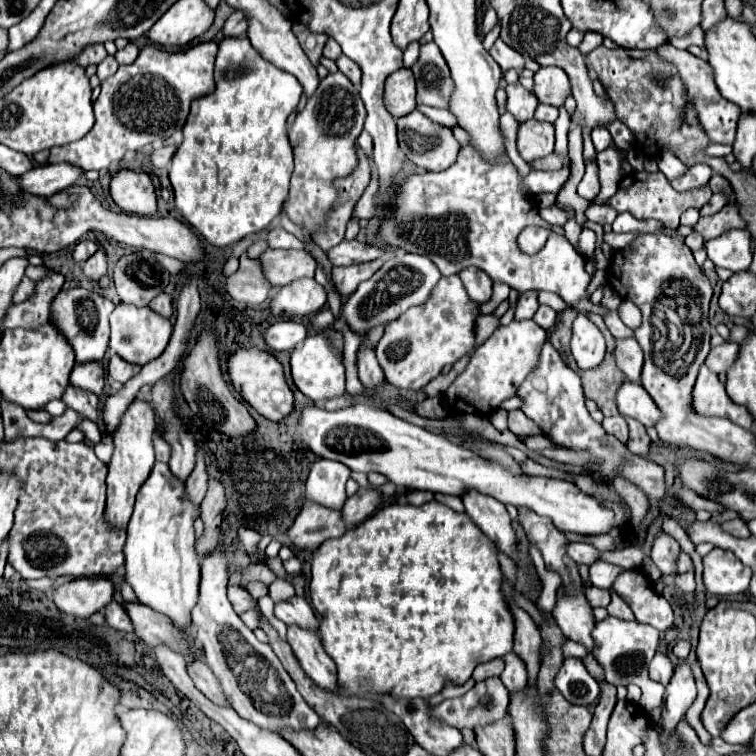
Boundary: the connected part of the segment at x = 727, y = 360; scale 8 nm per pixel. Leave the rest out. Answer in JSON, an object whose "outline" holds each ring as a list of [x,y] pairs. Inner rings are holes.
{"outline":[[[723,343],[719,347],[713,347],[707,355],[707,365],[715,373],[725,373],[739,357],[739,345],[737,343]]]}

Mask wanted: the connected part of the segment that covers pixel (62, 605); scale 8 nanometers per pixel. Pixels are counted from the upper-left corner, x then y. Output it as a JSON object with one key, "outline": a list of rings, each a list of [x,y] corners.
{"outline":[[[73,579],[59,585],[53,593],[57,609],[65,615],[87,619],[113,599],[109,579]]]}

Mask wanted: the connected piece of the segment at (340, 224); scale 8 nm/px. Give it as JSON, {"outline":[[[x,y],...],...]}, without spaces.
{"outline":[[[361,149],[357,151],[357,155],[359,155],[357,171],[353,171],[353,175],[341,179],[341,183],[337,183],[337,187],[341,187],[341,195],[337,199],[337,207],[333,207],[333,215],[329,215],[329,235],[317,235],[317,239],[315,239],[315,243],[325,253],[343,241],[345,225],[351,219],[353,207],[359,201],[359,197],[363,195],[363,191],[369,183],[369,177],[371,177],[371,167],[369,167],[367,155],[361,153]]]}

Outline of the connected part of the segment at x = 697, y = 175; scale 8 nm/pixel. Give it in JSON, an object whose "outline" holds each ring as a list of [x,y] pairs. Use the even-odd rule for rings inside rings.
{"outline":[[[693,165],[689,167],[689,171],[681,177],[681,179],[675,179],[671,181],[671,185],[677,189],[677,191],[691,191],[691,189],[699,189],[699,187],[705,187],[709,185],[709,179],[713,177],[713,169],[709,165]]]}

